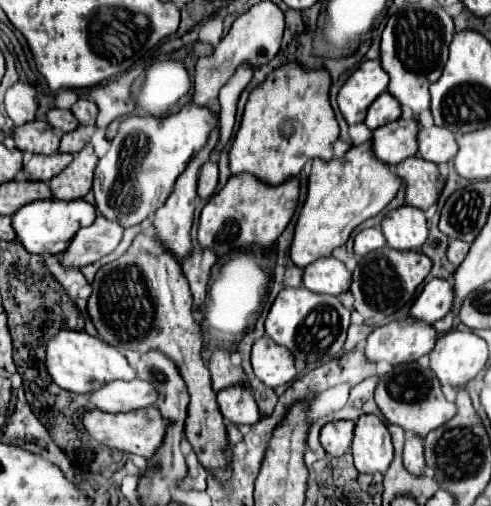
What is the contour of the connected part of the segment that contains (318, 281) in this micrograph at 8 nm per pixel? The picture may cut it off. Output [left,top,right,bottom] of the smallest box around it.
[303,256,351,296]

